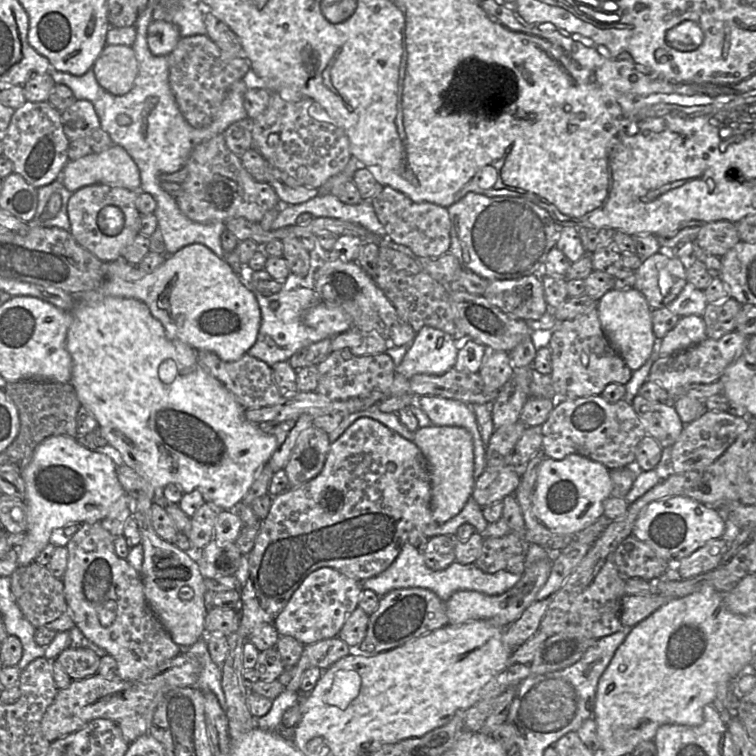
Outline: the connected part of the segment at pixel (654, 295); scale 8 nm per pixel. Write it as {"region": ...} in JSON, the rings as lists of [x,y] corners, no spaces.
{"region":[[[671,249],[660,251],[635,270],[634,288],[646,298],[651,309],[666,307],[687,283],[687,260],[672,255]]]}

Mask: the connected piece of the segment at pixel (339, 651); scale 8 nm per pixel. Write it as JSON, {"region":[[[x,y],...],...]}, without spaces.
{"region":[[[338,636],[305,645],[298,663],[292,668],[292,678],[285,689],[300,693],[303,674],[312,667],[326,670],[341,658],[349,655],[352,648]]]}

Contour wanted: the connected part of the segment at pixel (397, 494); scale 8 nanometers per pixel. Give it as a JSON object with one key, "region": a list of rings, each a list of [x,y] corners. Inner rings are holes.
{"region":[[[369,417],[357,419],[337,440],[331,443],[323,469],[316,477],[294,489],[287,489],[273,497],[269,513],[262,520],[254,547],[249,553],[249,577],[241,590],[241,610],[239,612],[237,631],[246,640],[250,640],[251,634],[258,626],[264,623],[273,623],[275,617],[285,607],[304,579],[317,569],[323,567],[333,568],[351,579],[363,582],[368,578],[379,575],[395,561],[403,545],[408,542],[407,538],[412,530],[418,530],[430,538],[436,535],[436,530],[439,526],[440,524],[433,519],[431,512],[431,476],[429,466],[419,447],[413,441],[403,438],[377,420]]]}

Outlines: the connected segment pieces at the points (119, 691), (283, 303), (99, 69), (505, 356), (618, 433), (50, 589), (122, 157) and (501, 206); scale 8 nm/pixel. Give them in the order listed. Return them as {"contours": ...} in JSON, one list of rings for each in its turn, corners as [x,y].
{"contours":[[[[188,651],[148,669],[135,681],[125,681],[117,675],[92,676],[73,680],[68,687],[58,690],[54,701],[46,709],[41,730],[50,743],[75,732],[88,722],[97,718],[110,719],[115,722],[124,737],[131,743],[149,732],[149,726],[155,709],[164,695],[181,687],[194,686],[199,678],[197,658]]],[[[290,273],[284,283],[284,288],[270,296],[262,295],[254,288],[250,280],[243,280],[243,284],[256,296],[261,311],[261,324],[257,340],[247,354],[264,361],[271,368],[278,362],[288,361],[294,353],[310,344],[331,338],[327,333],[303,323],[304,312],[323,300],[313,289],[294,286],[293,283],[295,284],[298,279],[299,277]]],[[[106,45],[92,69],[100,86],[113,95],[121,96],[133,88],[138,62],[131,46]]],[[[486,346],[486,357],[479,373],[489,389],[500,390],[511,377],[514,368],[509,352],[494,351]]],[[[601,394],[556,400],[541,429],[542,451],[546,457],[562,460],[569,454],[580,454],[609,470],[633,466],[638,444],[647,434],[631,403],[624,399],[610,403]]],[[[37,563],[21,566],[16,568],[10,578],[10,590],[15,602],[34,628],[44,627],[55,632],[63,632],[74,627],[62,580],[55,578],[46,566]]],[[[117,144],[103,152],[69,160],[60,178],[71,192],[93,184],[106,184],[142,192],[137,164],[129,153]]],[[[469,192],[447,207],[450,249],[463,268],[487,280],[520,279],[541,274],[549,251],[556,246],[559,226],[544,208],[521,197]]]]}

